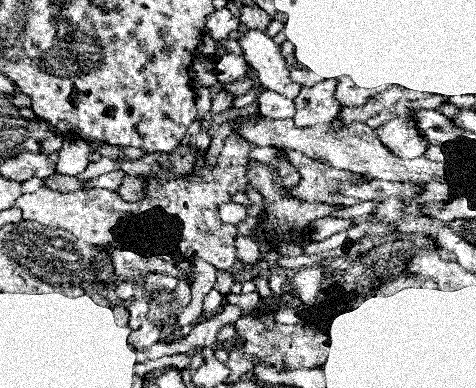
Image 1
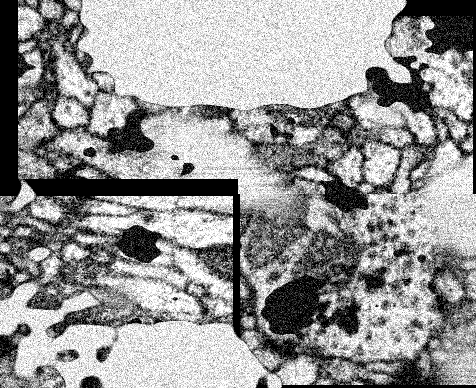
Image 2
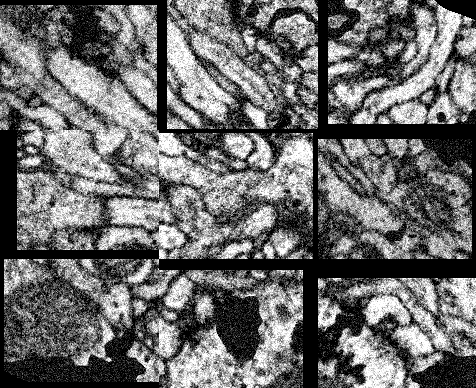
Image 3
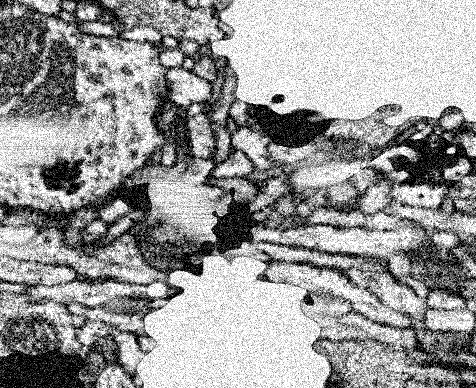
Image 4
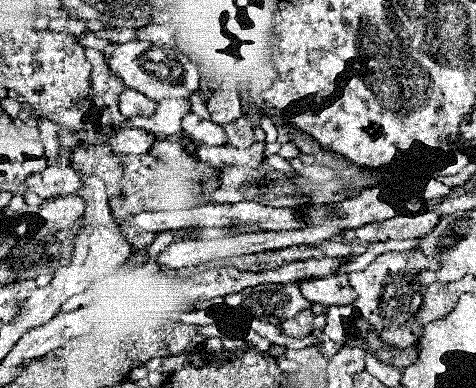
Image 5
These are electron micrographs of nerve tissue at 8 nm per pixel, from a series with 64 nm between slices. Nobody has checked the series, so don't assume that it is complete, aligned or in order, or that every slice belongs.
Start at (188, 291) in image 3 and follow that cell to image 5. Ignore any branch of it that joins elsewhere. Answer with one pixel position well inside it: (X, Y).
(223, 107)

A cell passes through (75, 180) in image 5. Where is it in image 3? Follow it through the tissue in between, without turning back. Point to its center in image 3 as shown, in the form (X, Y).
(55, 122)

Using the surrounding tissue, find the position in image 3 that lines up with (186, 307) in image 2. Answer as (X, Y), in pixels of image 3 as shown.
(130, 11)

